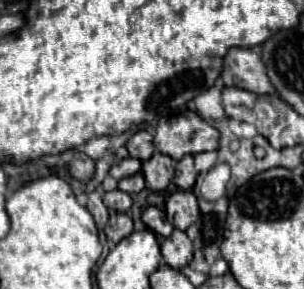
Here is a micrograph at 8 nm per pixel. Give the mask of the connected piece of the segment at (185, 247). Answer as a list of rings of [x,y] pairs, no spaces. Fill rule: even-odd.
[[[174,229],[170,237],[164,239],[162,243],[162,257],[164,263],[170,265],[172,269],[184,269],[192,261],[192,241],[184,231]]]

